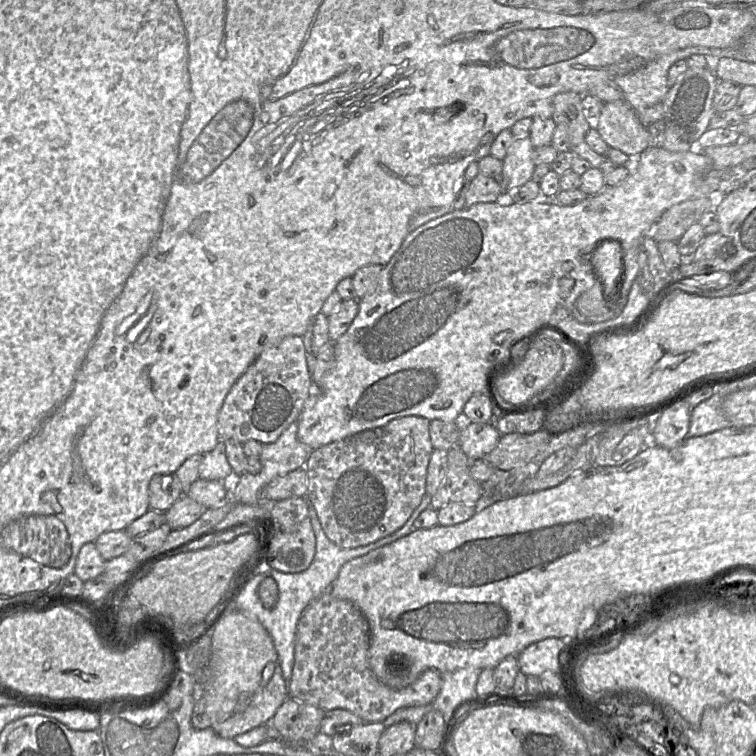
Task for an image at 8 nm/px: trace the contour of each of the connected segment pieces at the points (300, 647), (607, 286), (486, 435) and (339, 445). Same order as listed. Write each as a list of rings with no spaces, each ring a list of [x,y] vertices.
[[[326,591],[303,610],[297,623],[288,697],[325,711],[345,709],[364,722],[383,722],[397,709],[433,702],[442,687],[439,671],[428,669],[409,686],[392,689],[373,674],[368,662],[369,645],[369,623],[359,608]]]
[[[617,242],[601,243],[592,256],[592,269],[606,295],[614,295],[614,283],[622,271],[622,249]]]
[[[470,423],[459,433],[458,444],[471,460],[488,455],[498,444],[500,432],[491,423]]]
[[[406,416],[391,420],[384,426],[366,430],[345,439],[329,443],[312,451],[304,467],[308,477],[308,490],[306,498],[314,507],[321,526],[330,541],[341,548],[351,549],[365,546],[377,540],[393,534],[400,529],[419,506],[423,495],[426,493],[427,469],[431,454],[434,450],[430,434],[430,420],[419,416]]]

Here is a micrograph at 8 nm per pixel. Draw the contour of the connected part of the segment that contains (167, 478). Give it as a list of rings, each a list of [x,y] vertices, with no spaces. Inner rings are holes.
[[[173,474],[155,475],[149,483],[149,507],[151,510],[166,512],[181,496],[181,483]]]

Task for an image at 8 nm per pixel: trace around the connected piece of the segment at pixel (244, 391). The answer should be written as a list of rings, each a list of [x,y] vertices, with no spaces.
[[[285,337],[278,344],[265,349],[232,386],[218,415],[220,440],[234,439],[241,444],[249,440],[255,440],[261,444],[276,442],[293,422],[298,421],[312,391],[313,383],[307,367],[302,337]]]

